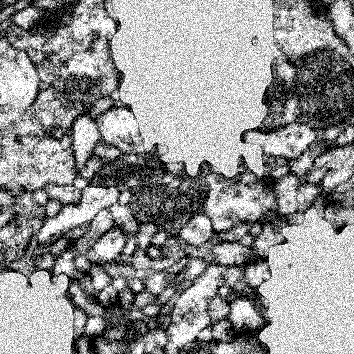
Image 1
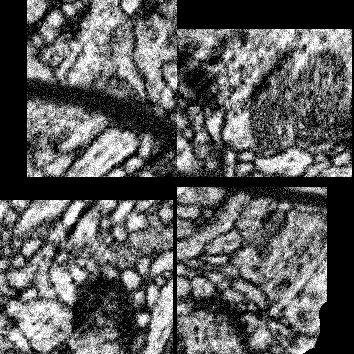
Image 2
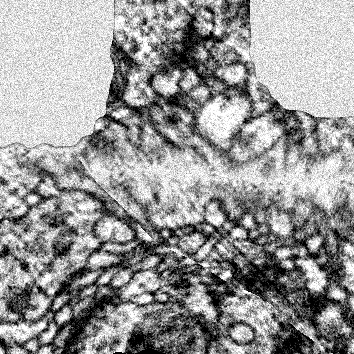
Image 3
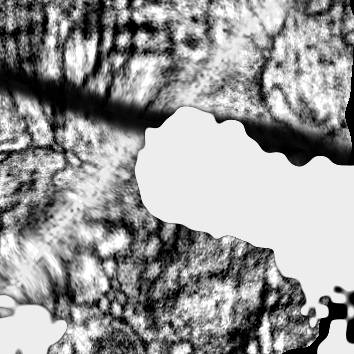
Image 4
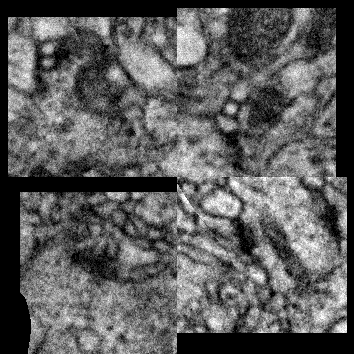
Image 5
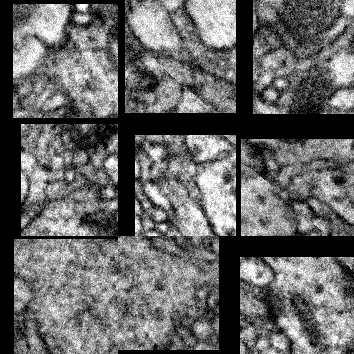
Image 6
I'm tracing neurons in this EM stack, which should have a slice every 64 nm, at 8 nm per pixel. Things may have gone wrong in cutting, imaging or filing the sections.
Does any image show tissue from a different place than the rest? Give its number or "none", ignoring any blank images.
none

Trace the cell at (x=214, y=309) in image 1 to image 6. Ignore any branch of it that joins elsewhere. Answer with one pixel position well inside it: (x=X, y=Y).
(x=204, y=332)

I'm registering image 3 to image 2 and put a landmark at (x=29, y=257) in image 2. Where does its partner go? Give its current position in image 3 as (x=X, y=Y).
(x=341, y=253)

